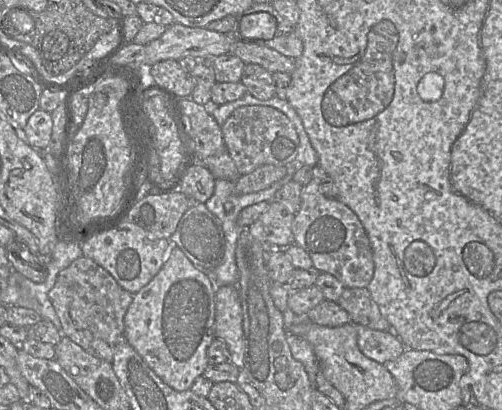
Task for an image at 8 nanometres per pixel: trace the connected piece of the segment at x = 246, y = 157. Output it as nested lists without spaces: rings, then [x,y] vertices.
[[[242,106],[236,109],[221,127],[226,150],[240,175],[251,173],[263,165],[293,165],[300,140],[290,119],[278,109],[269,106]]]

